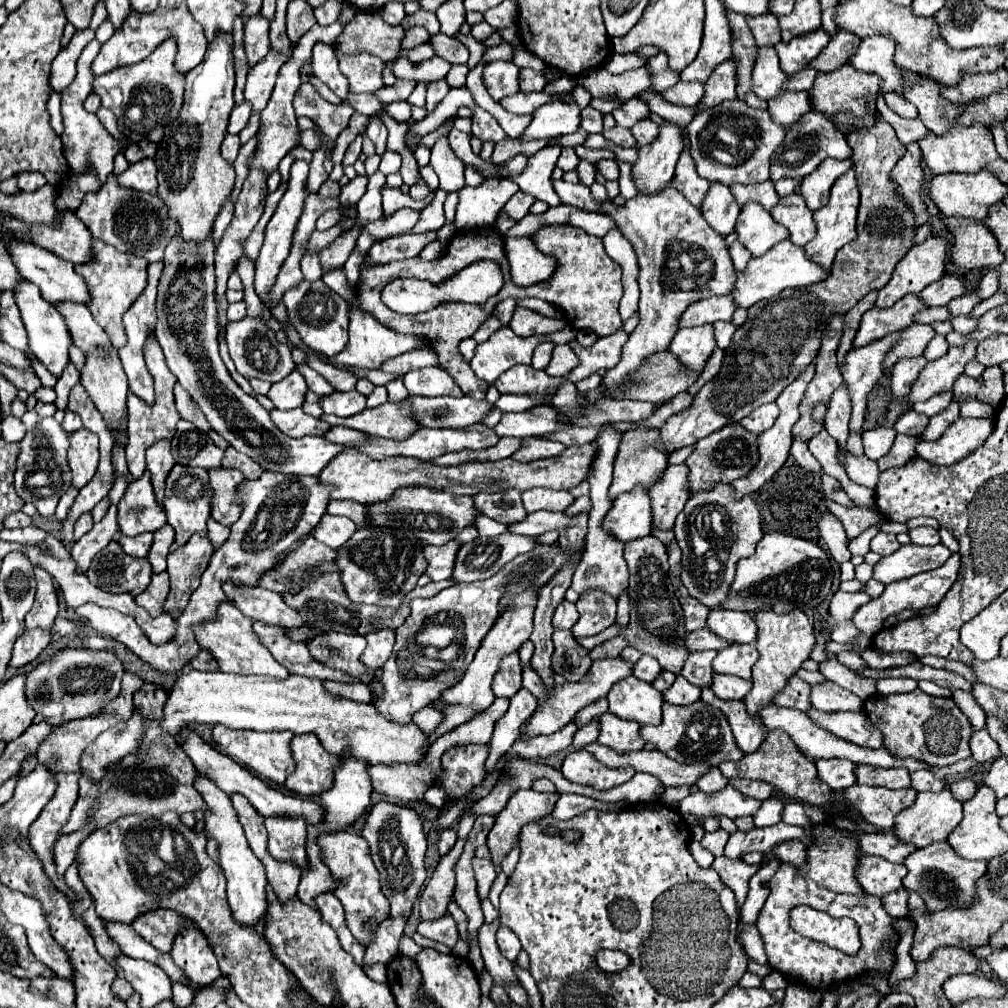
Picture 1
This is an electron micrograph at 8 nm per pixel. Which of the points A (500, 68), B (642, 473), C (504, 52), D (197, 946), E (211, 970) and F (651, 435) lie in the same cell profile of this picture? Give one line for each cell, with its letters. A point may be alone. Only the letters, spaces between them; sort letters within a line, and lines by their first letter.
A
B F
C
D E

